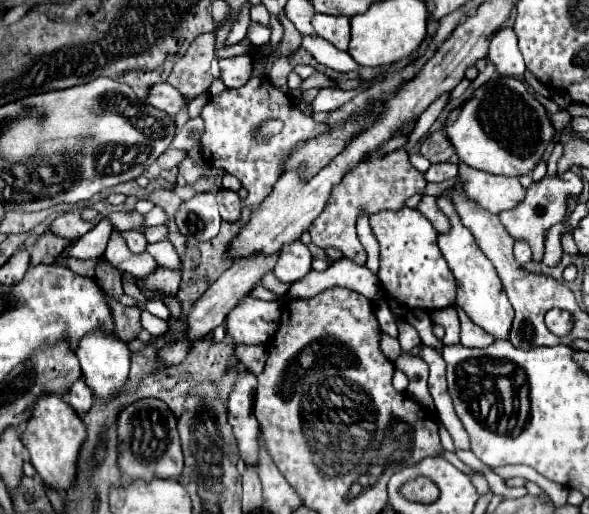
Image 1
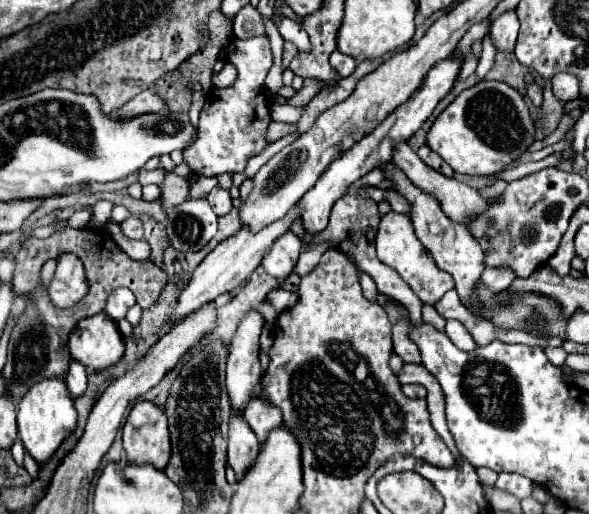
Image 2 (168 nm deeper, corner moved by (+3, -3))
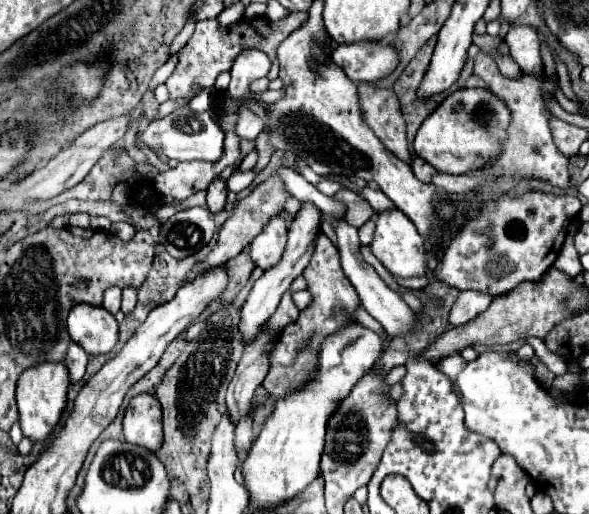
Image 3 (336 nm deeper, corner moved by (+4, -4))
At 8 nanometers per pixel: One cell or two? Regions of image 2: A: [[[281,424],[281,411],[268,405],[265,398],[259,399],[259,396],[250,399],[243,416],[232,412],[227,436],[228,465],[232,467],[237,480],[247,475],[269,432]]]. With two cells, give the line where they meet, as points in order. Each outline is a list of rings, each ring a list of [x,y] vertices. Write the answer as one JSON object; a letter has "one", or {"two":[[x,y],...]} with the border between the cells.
{"A":{"two":[[243,416],[252,431],[260,445]]}}

